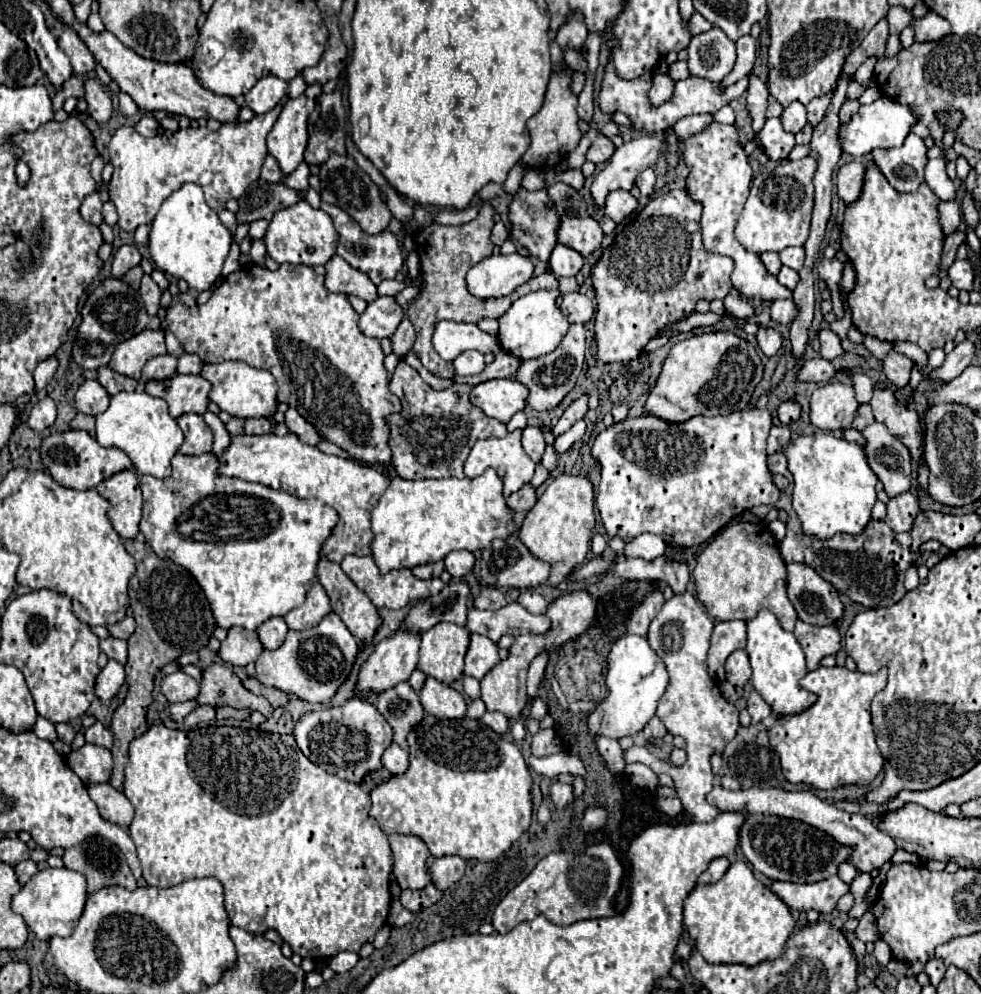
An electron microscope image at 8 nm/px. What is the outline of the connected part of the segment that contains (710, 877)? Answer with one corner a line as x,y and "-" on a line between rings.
716,858
716,860
712,860
712,864
708,866
708,870
698,878
698,886
700,886
700,884
712,884
712,882
718,882
718,880
726,874
728,866
730,866
728,858

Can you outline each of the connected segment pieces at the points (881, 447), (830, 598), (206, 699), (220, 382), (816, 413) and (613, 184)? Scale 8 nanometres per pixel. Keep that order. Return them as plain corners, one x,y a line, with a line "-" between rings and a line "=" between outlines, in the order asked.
878,422
866,426
862,430
862,436
866,438
866,462
884,484
886,494
898,496
910,490
912,464
908,448
894,434
890,434
884,424
=
786,564
786,588
800,620
824,626
842,618
844,606
838,592
812,566
=
210,664
208,668
202,670
202,680
200,680
200,694
198,694
198,704
204,706
232,706
232,708
248,708
248,710
258,710
264,716
272,714
272,706
266,698
254,696
248,692
240,678
232,672
230,666
224,664
=
220,362
204,364
202,376
212,384
210,402
218,404
220,410
236,418
258,418
272,416
276,412
276,380
268,370
250,368
244,362
=
828,382
816,388
810,400
810,420
824,432
850,428
856,410
858,402
854,398
854,388
842,382
=
640,136
630,140
628,144
622,144
606,162
604,170
596,174
590,186
594,206
604,208
606,196
612,190
630,190
636,176
642,170
654,166
662,146
664,142
656,136

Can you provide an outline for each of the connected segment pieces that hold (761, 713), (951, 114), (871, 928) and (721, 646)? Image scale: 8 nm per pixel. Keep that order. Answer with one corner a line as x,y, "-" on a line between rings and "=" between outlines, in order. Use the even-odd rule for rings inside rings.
752,690
748,696
748,712
752,716
752,724
758,724
758,722
770,718
772,708
764,702
764,698
756,690
=
944,110
944,112
936,112
940,124
944,126
944,130
956,130
962,122
964,122
964,114
960,114
960,110
=
868,910
862,918
860,918
860,924
854,932
854,936
862,942
876,942
880,936
878,936
878,930
876,930
876,922
874,922
874,916
872,912
=
732,620
732,622
716,622
712,640
710,640
710,650
708,650
708,674
716,678
722,668
726,658
746,646
746,622
744,620

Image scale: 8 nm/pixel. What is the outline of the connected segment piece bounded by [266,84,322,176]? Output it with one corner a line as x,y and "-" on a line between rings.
310,84
302,96
288,100
280,118
268,134
268,154
278,160
278,166
280,170
284,170
284,176
292,174
296,166
304,160
302,154
308,140
306,122
316,96
320,94
320,88
320,84

